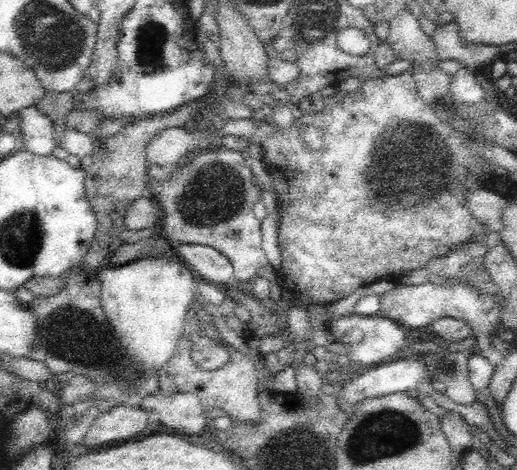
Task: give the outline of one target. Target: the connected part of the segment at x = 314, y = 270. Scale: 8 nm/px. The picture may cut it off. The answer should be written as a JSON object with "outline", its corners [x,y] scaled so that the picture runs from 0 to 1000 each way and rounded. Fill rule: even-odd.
{"outline":[[[793,147],[783,149],[770,160],[745,160],[729,172],[704,172],[698,185],[675,198],[660,200],[658,213],[646,223],[619,238],[609,238],[586,228],[571,251],[567,266],[559,274],[544,274],[530,262],[497,264],[489,251],[449,255],[441,249],[427,253],[420,270],[424,287],[455,287],[455,291],[472,291],[485,296],[489,287],[499,287],[507,343],[513,345],[516,364],[524,381],[524,404],[534,415],[534,434],[538,440],[540,468],[540,532],[544,532],[544,572],[536,579],[545,611],[555,617],[567,638],[602,638],[605,647],[623,647],[627,653],[642,643],[671,634],[681,628],[689,615],[710,611],[727,598],[768,598],[787,577],[818,572],[826,560],[839,549],[853,549],[857,543],[870,543],[884,526],[897,521],[919,504],[932,504],[936,485],[930,472],[907,447],[903,438],[903,360],[923,347],[923,323],[903,306],[899,289],[890,279],[880,277],[876,268],[863,257],[853,257],[841,238],[841,230],[824,221],[807,198],[807,179],[799,166],[799,153]],[[596,266],[609,268],[621,277],[621,298],[625,309],[621,317],[602,317],[582,291],[582,281]]]}

